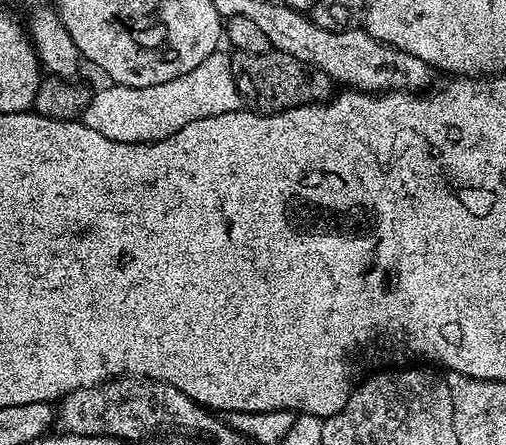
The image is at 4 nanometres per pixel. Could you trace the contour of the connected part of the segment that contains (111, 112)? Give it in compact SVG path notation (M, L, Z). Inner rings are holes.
M216 51L200 63L188 75L180 75L168 83L156 87L128 87L127 85L107 84L107 89L95 92L81 120L92 131L108 135L108 139L120 143L146 145L149 141L159 141L176 135L180 127L196 123L198 119L208 119L210 115L224 115L243 108L242 96L232 79L231 54Z

